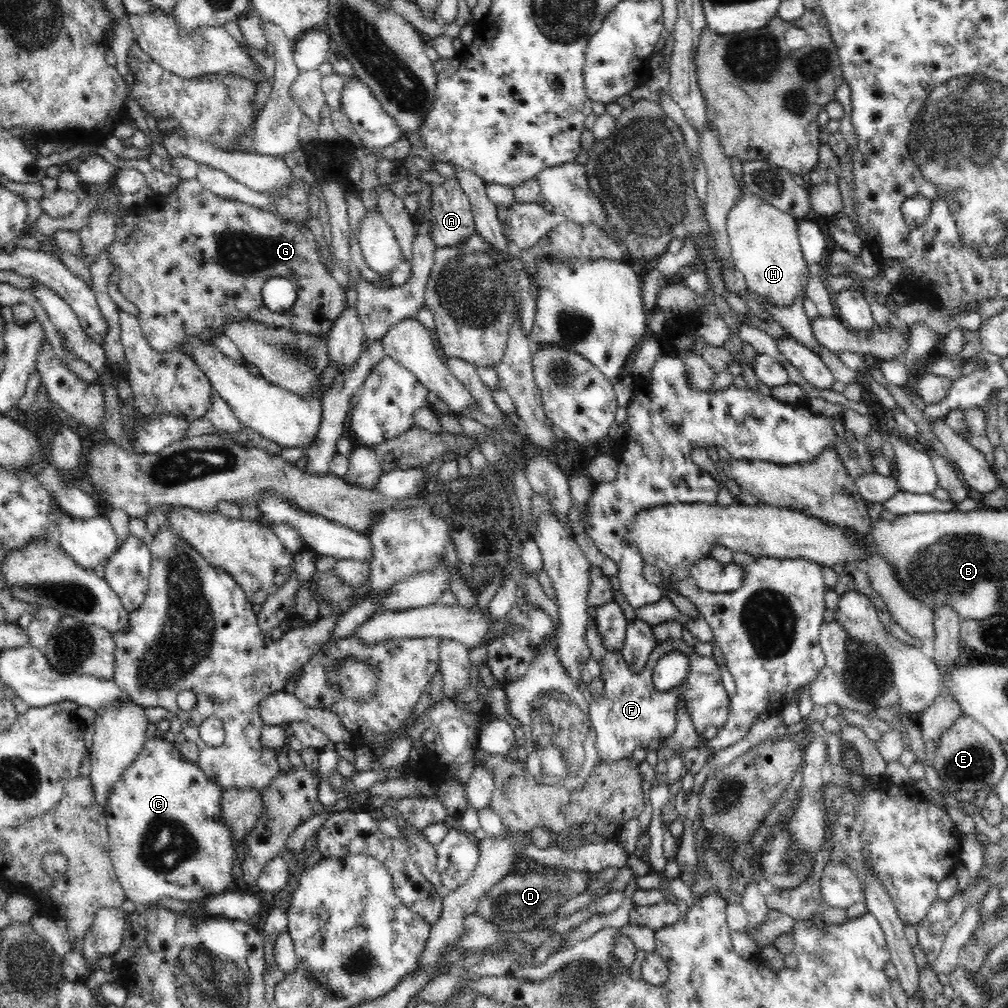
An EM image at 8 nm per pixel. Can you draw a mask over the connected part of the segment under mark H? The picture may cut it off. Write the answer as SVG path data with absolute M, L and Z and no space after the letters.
M735 156L730 158L732 172L740 183L740 198L727 216L727 235L732 261L744 275L748 290L775 304L790 306L798 296L805 296L808 280L816 271L804 259L798 236L798 219L747 192L742 182L742 164Z

